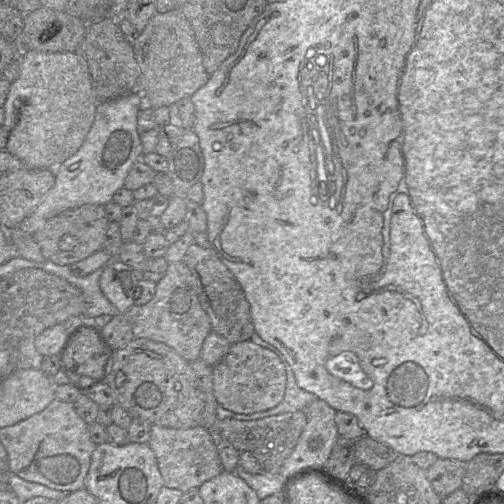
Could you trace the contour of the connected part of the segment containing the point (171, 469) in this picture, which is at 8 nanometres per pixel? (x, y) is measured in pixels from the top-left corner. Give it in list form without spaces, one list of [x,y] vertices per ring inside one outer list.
[[[152,426],[148,445],[156,457],[164,487],[177,489],[183,493],[198,490],[204,482],[223,471],[217,447],[205,427],[172,429]]]

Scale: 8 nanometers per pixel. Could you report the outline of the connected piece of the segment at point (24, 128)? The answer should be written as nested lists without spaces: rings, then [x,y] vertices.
[[[22,50],[19,77],[11,82],[4,103],[4,127],[8,132],[5,150],[31,169],[55,169],[83,144],[90,131],[98,106],[87,62],[80,52],[47,53]]]

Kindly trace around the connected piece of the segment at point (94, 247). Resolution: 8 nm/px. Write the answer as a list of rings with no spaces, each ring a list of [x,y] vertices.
[[[84,204],[51,217],[33,237],[46,260],[70,266],[103,248],[108,225],[104,205]]]

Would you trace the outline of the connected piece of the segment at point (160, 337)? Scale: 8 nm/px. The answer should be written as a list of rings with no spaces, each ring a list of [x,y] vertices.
[[[183,261],[168,263],[165,276],[156,283],[153,298],[141,306],[131,306],[124,315],[131,326],[134,338],[164,343],[188,362],[200,358],[203,342],[212,331],[209,316],[198,298],[197,281]]]

